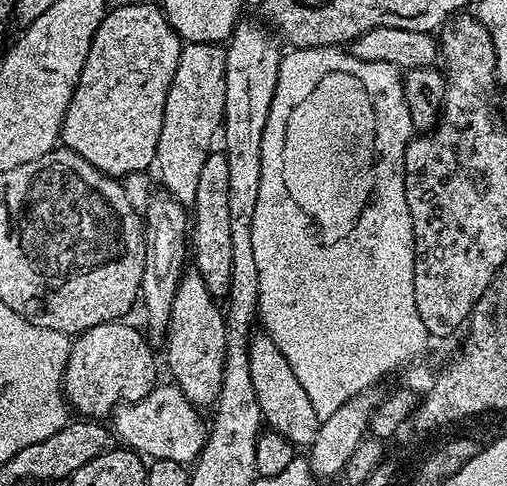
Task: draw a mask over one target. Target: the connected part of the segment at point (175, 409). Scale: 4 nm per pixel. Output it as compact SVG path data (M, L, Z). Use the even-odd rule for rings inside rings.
M157 385L146 397L136 403L125 403L116 408L116 435L125 448L153 459L169 459L185 465L200 458L206 438L206 419L199 415L198 407L190 402L176 385Z

